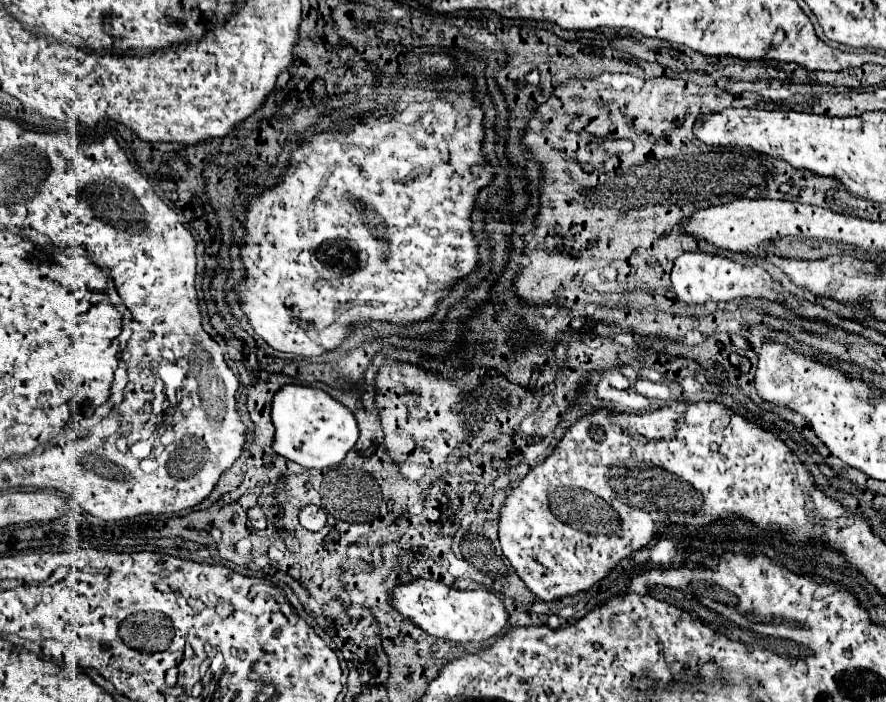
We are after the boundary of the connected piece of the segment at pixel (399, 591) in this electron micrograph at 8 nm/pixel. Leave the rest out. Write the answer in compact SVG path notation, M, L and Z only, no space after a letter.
M414 579L406 587L396 587L390 595L392 595L392 605L398 613L402 613L406 619L412 619L428 635L450 641L460 641L460 643L486 641L490 637L500 635L510 619L504 603L496 595L484 589L460 591L444 583Z

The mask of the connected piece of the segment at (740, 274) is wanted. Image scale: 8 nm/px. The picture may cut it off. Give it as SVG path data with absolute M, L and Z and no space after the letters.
M682 253L672 269L672 289L676 293L676 299L686 305L708 305L742 297L760 297L758 287L774 285L778 283L758 265L746 267L724 257L712 257L704 253Z

